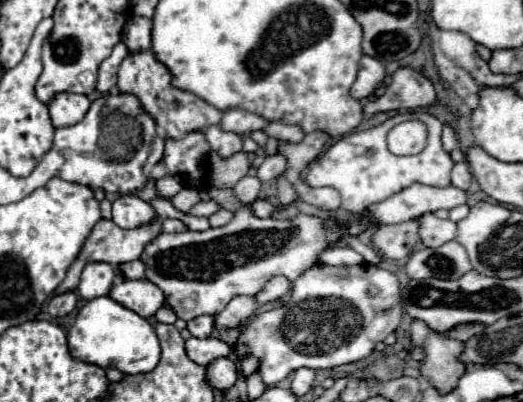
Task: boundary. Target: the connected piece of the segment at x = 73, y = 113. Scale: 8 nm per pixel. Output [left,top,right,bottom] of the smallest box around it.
[48,93,90,127]

